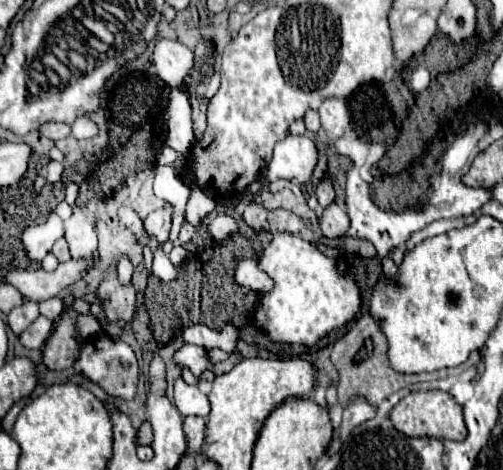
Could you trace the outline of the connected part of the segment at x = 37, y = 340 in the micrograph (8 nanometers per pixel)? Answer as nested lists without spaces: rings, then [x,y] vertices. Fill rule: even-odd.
[[[37,317],[33,321],[33,325],[29,325],[29,329],[25,329],[25,333],[19,335],[19,341],[27,349],[41,349],[43,343],[47,341],[47,337],[51,335],[51,329],[53,329],[53,321],[51,319]]]

